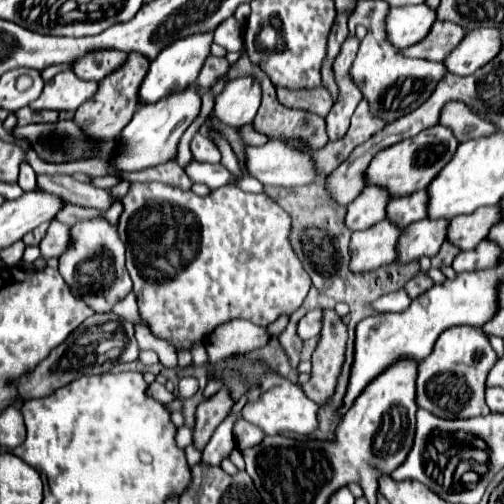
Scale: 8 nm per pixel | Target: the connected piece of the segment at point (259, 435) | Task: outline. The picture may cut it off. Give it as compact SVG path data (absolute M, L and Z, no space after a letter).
M240 419L234 425L234 437L236 437L238 449L248 449L248 447L258 445L264 439L264 431L262 429L256 429L256 425Z

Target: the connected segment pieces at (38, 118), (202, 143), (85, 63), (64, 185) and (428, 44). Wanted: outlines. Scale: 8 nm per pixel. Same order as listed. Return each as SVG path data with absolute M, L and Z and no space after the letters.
M22 107L16 111L18 125L28 125L28 123L56 123L62 119L72 119L74 113L52 113L52 111L32 111L30 107Z
M200 133L194 135L194 139L190 143L190 151L192 151L194 159L198 159L198 161L220 163L220 151L218 151L218 147L210 139L202 137Z
M96 49L92 53L86 53L84 57L78 57L72 63L72 71L80 79L100 81L102 77L118 69L124 61L126 61L126 53L120 53L118 49Z
M38 175L36 181L40 189L56 193L80 207L96 207L100 211L106 211L112 205L110 193L106 189L80 183L72 175Z
M434 21L430 33L416 45L402 49L404 57L426 59L426 61L444 61L446 55L464 39L466 31L460 25L448 21Z

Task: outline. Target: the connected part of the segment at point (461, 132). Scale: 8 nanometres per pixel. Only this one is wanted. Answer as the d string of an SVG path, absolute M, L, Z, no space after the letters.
M450 101L444 105L444 111L440 111L440 125L450 127L458 141L468 141L472 137L488 137L496 129L490 121L474 115L472 109L468 109L468 105L460 101Z

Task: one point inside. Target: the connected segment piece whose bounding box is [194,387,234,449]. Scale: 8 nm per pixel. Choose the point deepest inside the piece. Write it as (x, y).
(211, 412)

